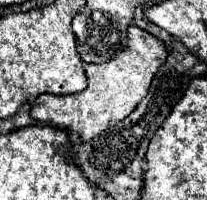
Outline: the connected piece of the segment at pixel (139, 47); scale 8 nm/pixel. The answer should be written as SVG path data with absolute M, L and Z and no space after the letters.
M130 26L128 46L120 56L108 60L106 64L86 64L86 76L88 76L86 90L82 90L80 94L64 94L64 96L40 94L32 104L30 116L40 124L78 132L82 140L92 140L106 128L124 120L134 110L134 106L140 104L140 100L148 92L154 74L164 64L166 56L168 50L162 40L158 40L156 36L138 26Z

